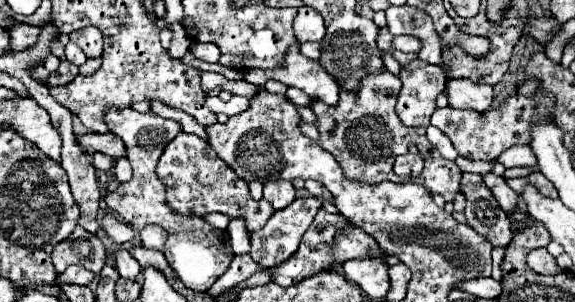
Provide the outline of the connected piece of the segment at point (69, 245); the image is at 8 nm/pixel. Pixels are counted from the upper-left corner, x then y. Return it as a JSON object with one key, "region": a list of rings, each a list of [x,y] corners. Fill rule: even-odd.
{"region":[[[78,225],[66,241],[54,245],[52,263],[56,273],[62,273],[68,265],[80,265],[98,275],[106,263],[106,247],[98,235],[86,233],[86,229]]]}

